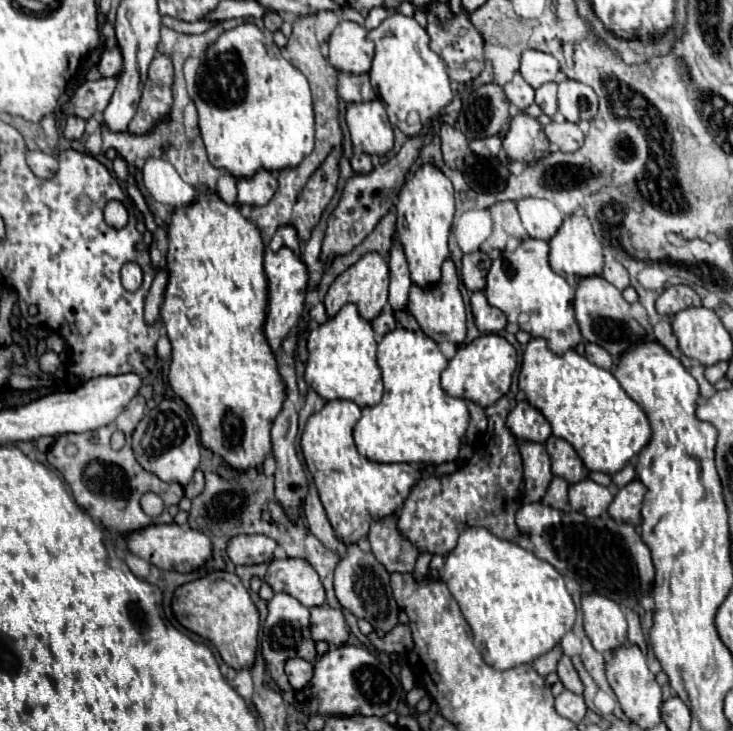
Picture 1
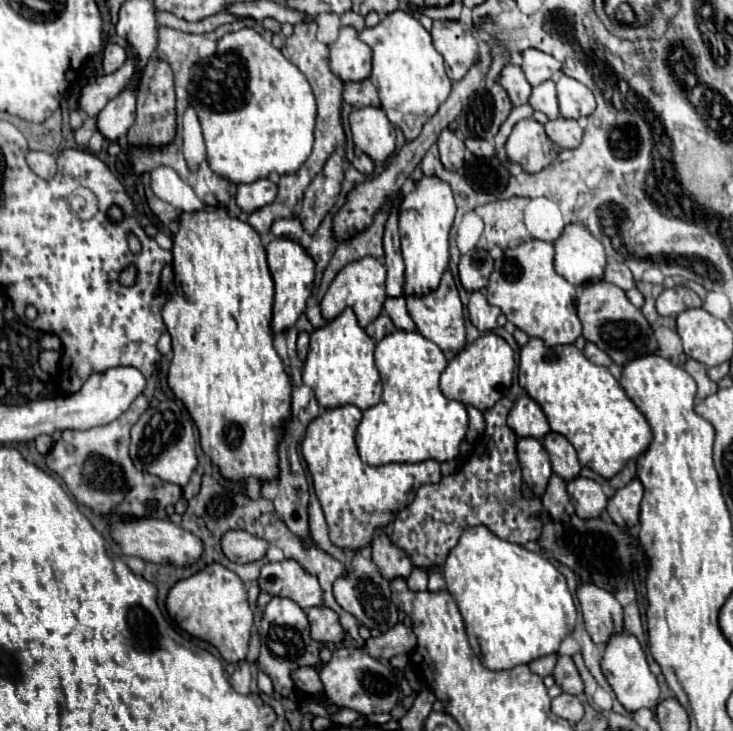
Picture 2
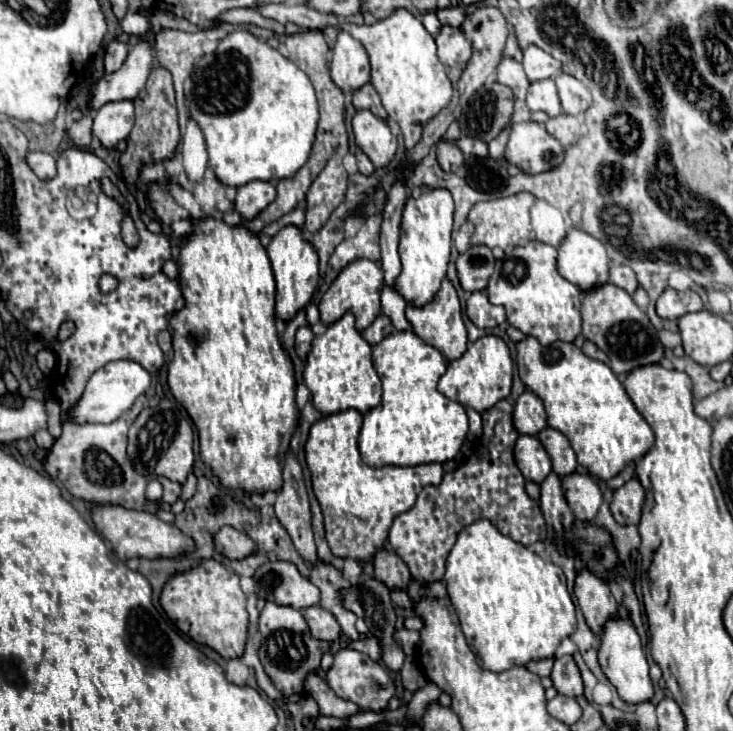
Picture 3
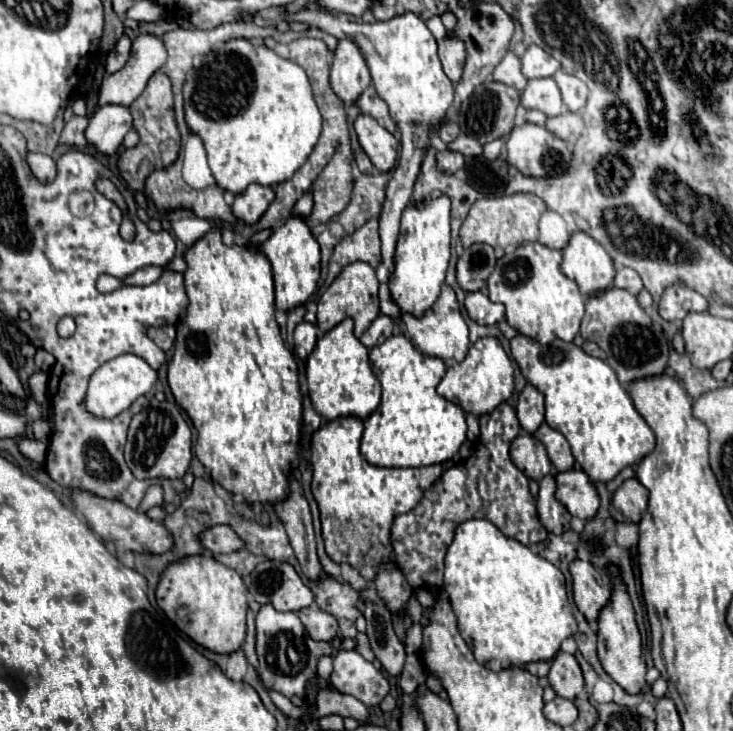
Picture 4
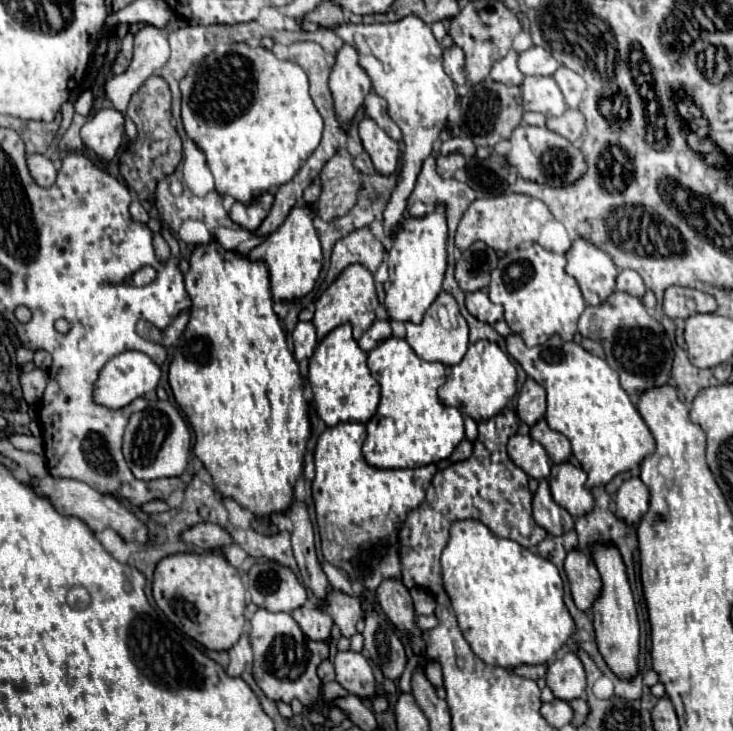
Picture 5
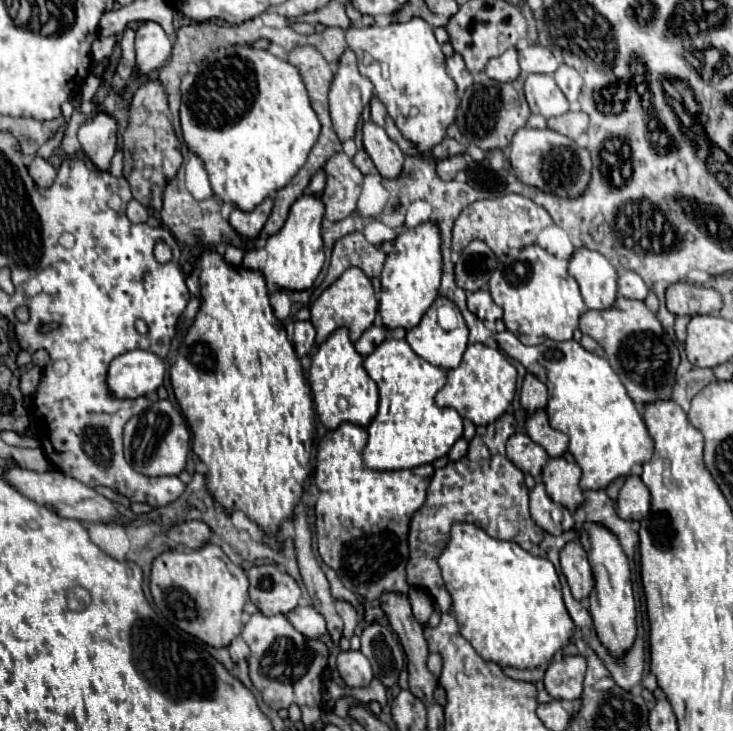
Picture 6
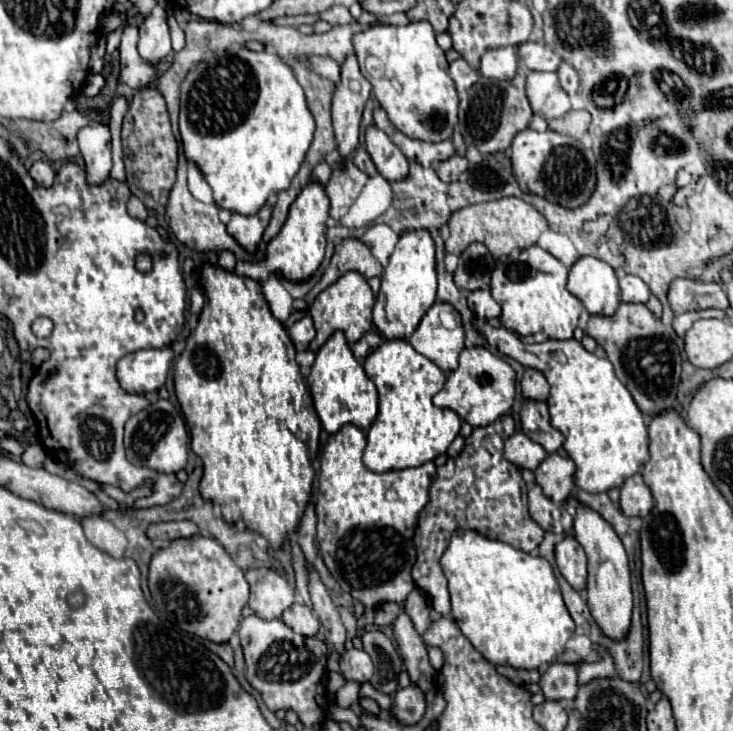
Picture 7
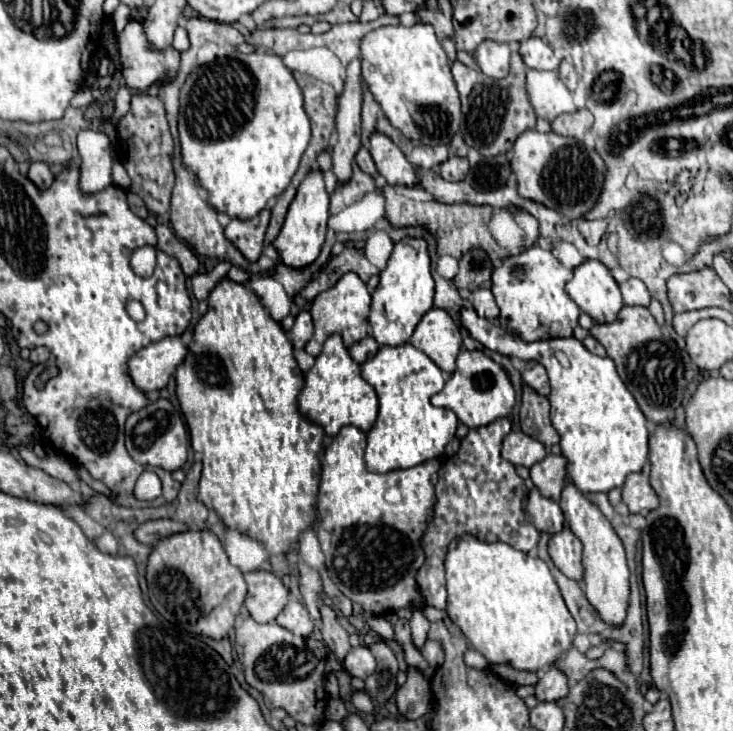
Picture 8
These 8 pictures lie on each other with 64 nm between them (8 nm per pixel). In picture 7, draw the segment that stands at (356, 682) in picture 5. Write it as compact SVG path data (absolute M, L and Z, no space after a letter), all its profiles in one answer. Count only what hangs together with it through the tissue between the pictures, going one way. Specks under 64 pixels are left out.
M352 648L340 656L340 672L346 680L354 680L358 684L364 684L372 678L374 666L372 666L370 656L364 650Z

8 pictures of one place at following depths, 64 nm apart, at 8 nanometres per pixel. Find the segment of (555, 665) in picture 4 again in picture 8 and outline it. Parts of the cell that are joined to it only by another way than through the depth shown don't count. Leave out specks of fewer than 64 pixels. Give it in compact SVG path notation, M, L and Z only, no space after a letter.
M552 666L536 684L536 698L540 702L556 702L564 696L568 696L570 686L568 686L568 676Z

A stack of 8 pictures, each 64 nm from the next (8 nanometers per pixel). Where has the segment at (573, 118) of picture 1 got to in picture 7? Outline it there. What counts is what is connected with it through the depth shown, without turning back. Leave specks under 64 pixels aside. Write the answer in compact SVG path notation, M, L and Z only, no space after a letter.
M562 62L556 74L558 74L560 86L566 90L566 94L568 94L568 96L576 96L576 92L578 92L578 84L580 84L580 78L578 78L576 70L574 70L570 64Z

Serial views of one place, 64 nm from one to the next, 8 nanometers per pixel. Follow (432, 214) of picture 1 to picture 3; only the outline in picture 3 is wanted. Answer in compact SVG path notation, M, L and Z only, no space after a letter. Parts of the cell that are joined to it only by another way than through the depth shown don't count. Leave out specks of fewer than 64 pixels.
M430 188L418 198L408 198L402 212L402 232L400 232L400 260L402 272L396 280L396 292L404 296L406 302L424 306L438 292L442 278L448 270L450 260L450 234L454 216L454 200L446 188Z

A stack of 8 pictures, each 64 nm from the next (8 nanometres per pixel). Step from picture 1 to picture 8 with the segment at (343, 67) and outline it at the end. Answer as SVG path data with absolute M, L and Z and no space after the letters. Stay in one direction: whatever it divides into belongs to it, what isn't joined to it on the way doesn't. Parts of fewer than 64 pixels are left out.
M352 60L346 66L344 90L338 96L336 110L336 142L332 146L332 172L340 182L352 174L352 162L360 148L360 110L364 100L366 84L360 74L360 60Z

